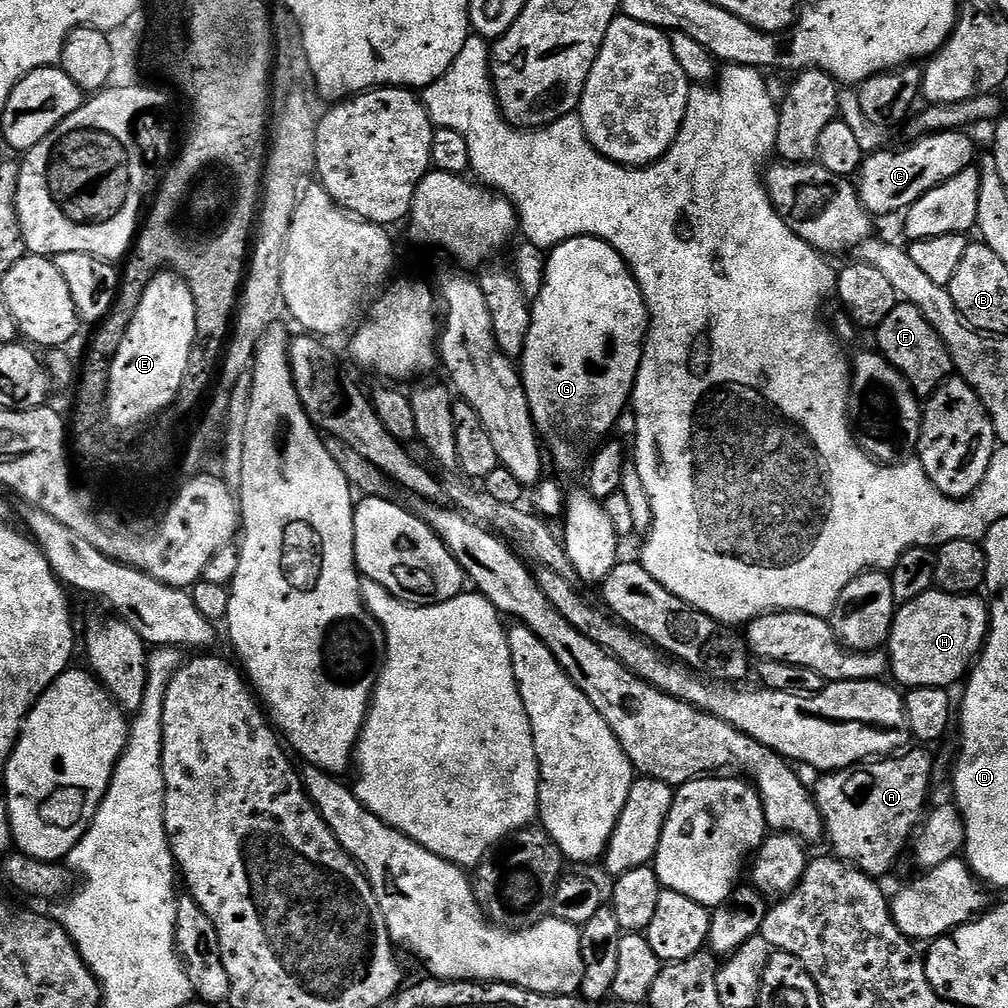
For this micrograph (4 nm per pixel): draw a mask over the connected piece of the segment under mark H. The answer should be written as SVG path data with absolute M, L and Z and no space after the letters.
M933 590L914 598L914 602L899 605L886 645L891 679L897 685L905 684L908 690L951 689L960 679L961 683L990 632L990 608L980 598L976 594L955 596Z

